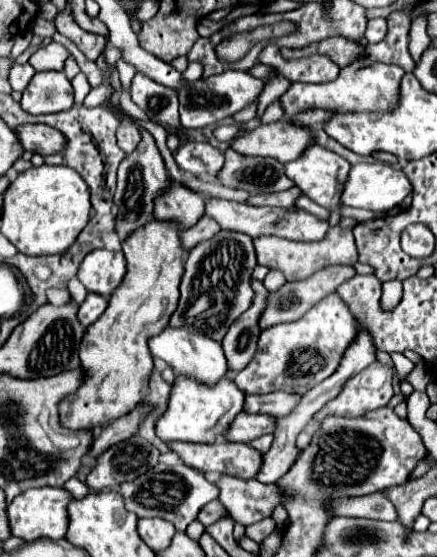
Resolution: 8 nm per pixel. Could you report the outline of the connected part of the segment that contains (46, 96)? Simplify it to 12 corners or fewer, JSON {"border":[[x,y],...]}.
{"border":[[36,73],[20,105],[30,115],[66,111],[74,89],[62,73]]}

